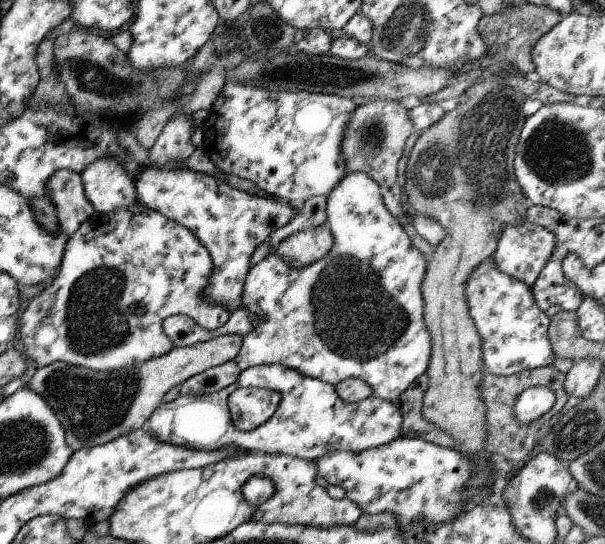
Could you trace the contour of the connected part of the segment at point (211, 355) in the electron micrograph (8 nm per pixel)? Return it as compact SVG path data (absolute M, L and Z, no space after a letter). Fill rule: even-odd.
M237 334L217 336L185 347L172 347L162 356L113 371L95 371L58 361L38 367L29 388L44 397L66 430L72 450L103 445L133 430L145 428L164 394L207 368L236 360L244 337Z

